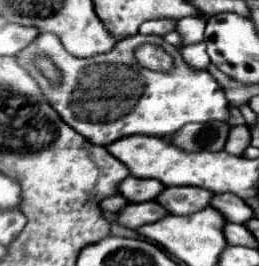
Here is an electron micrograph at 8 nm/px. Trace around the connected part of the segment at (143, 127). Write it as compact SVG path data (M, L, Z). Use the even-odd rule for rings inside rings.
M40 34L34 44L26 46L18 54L18 62L38 80L42 92L50 100L52 108L88 142L98 146L108 146L124 136L146 134L146 136L172 136L188 122L210 122L228 120L228 102L218 86L218 82L206 70L192 70L184 64L180 50L166 44L160 36L130 36L120 42L110 52L94 54L90 58L76 58L68 54L56 34ZM142 44L162 46L174 60L172 70L154 72L142 68L138 62L132 64L132 56ZM44 54L60 72L60 84L52 84L34 64L34 60Z

